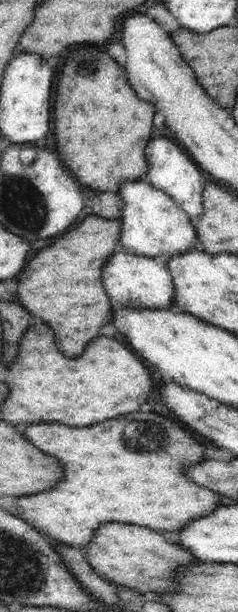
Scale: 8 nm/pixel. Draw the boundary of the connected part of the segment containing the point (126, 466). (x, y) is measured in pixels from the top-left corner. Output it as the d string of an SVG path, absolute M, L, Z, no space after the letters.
M138 411L78 429L60 423L34 423L24 425L24 435L40 451L64 461L66 473L54 489L16 496L18 511L34 529L68 546L82 548L100 523L128 523L161 532L179 530L191 518L202 516L222 503L218 492L191 482L186 475L182 475L183 471L178 471L182 463L189 466L203 458L206 455L205 445L198 443L194 435L177 421L170 421L158 413Z

